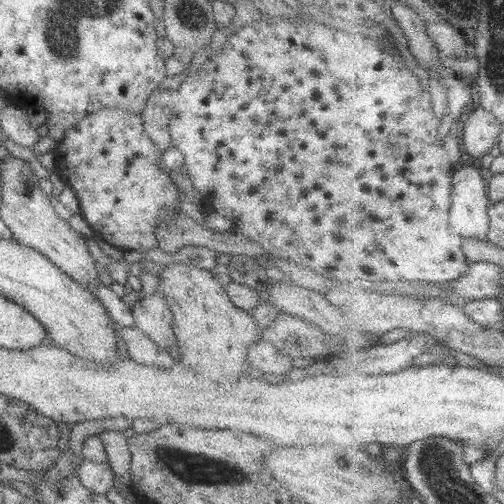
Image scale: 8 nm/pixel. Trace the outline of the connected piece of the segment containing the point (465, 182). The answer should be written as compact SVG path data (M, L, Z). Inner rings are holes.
M463 165L454 171L450 225L455 234L488 240L490 206L487 182L481 176L481 168Z

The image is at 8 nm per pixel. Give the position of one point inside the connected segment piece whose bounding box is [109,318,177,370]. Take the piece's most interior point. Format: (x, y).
(140, 348)

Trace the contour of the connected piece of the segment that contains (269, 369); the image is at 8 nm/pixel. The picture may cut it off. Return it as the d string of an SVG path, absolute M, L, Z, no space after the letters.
M265 339L247 346L247 362L250 366L257 368L264 374L295 374L295 363L289 357L283 355L279 350Z

